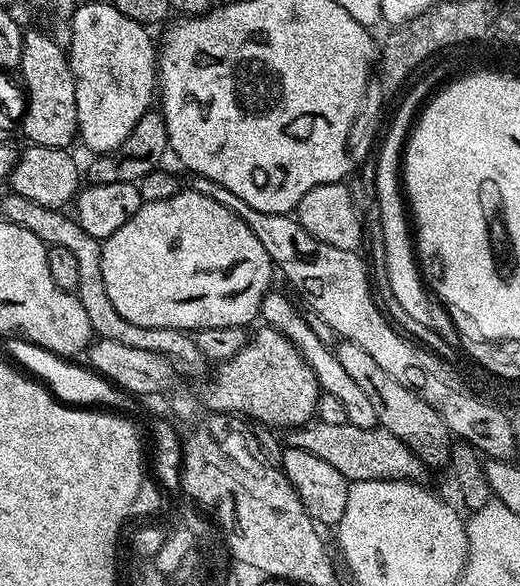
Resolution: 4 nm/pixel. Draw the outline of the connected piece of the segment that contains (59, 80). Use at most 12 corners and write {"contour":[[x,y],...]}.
{"contour":[[28,29],[18,69],[28,143],[76,141],[77,92],[69,54]]}

